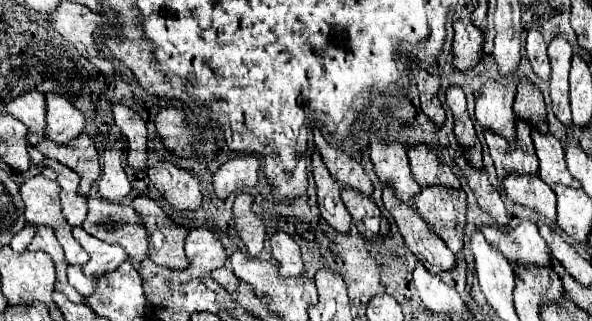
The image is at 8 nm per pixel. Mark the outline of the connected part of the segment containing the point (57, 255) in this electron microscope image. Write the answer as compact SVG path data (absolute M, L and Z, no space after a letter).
M36 226L36 234L34 234L28 250L48 252L52 256L52 260L54 260L54 266L56 266L56 290L58 292L64 292L72 302L84 302L84 298L66 280L68 262L64 258L64 250L58 244L56 234L54 234L54 230L50 226Z

